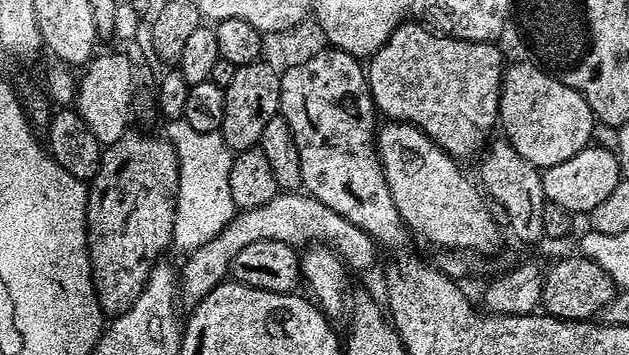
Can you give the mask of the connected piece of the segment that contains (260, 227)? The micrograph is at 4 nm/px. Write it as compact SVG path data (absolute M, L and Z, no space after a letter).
M280 192L275 195L273 200L269 200L269 204L239 210L234 220L220 234L213 236L213 240L209 240L209 244L201 244L201 248L191 251L182 259L184 260L183 267L180 265L177 270L182 305L184 302L187 308L198 306L205 295L213 292L213 288L220 286L228 277L233 264L233 256L237 256L237 252L241 252L241 248L247 247L248 244L257 244L257 240L277 240L296 248L310 248L314 245L326 246L327 249L335 251L352 271L369 269L375 262L375 254L377 255L375 241L367 233L354 226L349 220L345 220L345 216L333 212L333 208L321 204L321 200L311 197L306 192Z

